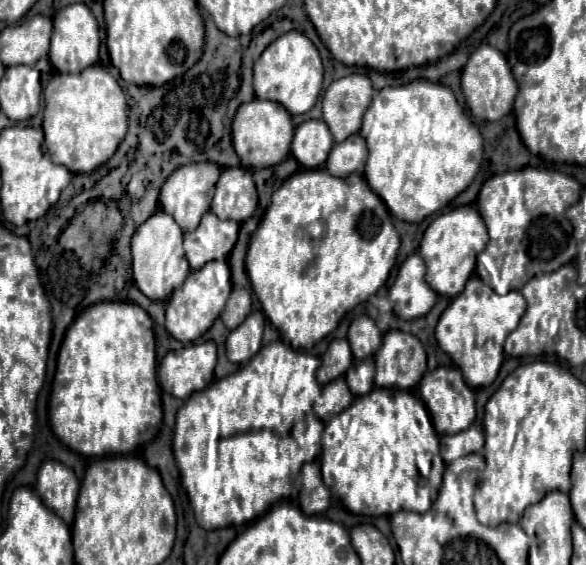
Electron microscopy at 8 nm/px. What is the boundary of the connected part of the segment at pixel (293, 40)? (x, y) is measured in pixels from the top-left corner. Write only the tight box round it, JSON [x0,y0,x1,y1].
[253,30,324,114]

